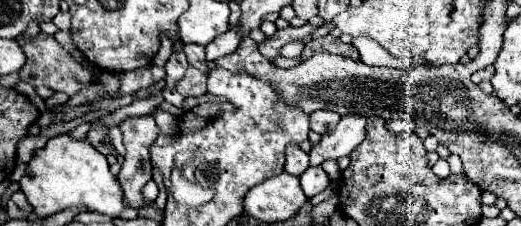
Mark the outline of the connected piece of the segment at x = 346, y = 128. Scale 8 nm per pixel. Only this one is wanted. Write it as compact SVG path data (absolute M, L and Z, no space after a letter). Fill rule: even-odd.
M344 115L336 129L328 135L322 135L322 141L310 151L310 165L320 165L326 159L338 159L350 155L366 135L366 117L362 115Z

